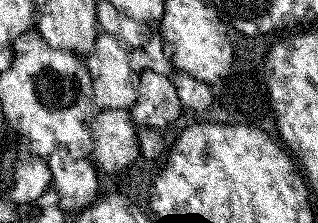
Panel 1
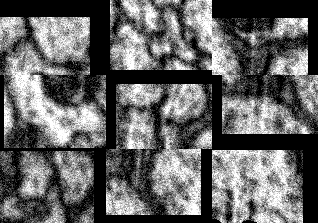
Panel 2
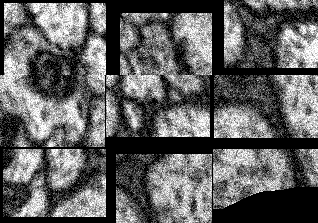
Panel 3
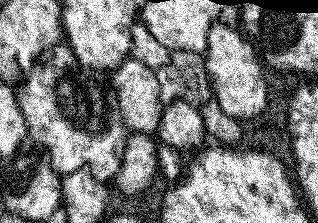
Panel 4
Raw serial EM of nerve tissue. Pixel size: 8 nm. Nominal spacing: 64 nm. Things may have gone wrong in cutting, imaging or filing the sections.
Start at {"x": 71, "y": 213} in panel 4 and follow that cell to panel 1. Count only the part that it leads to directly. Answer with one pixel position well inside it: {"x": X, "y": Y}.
{"x": 75, "y": 180}

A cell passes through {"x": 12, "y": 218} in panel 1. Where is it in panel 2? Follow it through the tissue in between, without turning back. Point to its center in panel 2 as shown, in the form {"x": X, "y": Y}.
{"x": 11, "y": 209}

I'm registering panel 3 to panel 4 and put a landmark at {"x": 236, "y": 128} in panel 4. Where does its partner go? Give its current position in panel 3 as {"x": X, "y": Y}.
{"x": 197, "y": 75}

